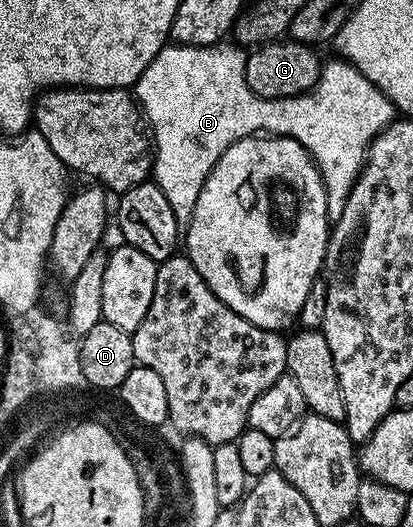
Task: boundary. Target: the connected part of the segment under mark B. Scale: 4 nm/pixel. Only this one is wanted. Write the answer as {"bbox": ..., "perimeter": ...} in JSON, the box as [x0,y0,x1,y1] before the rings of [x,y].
{"bbox":[135,43,395,222],"perimeter":[[[169,43],[166,44],[165,48],[157,52],[157,57],[145,68],[143,75],[137,80],[135,86],[135,97],[139,102],[140,112],[143,114],[147,125],[147,120],[149,120],[149,125],[153,128],[153,141],[151,137],[152,180],[161,188],[163,195],[167,195],[169,201],[174,203],[180,203],[180,201],[192,203],[199,199],[202,185],[205,184],[205,180],[208,179],[209,173],[215,167],[217,160],[227,151],[227,147],[231,147],[236,141],[242,141],[244,137],[254,135],[290,137],[298,141],[309,152],[310,157],[313,159],[313,164],[321,172],[321,182],[325,185],[325,194],[327,195],[327,215],[329,216],[330,222],[337,221],[339,215],[343,215],[343,207],[347,207],[347,195],[351,195],[351,187],[357,182],[357,176],[361,173],[361,169],[365,165],[365,159],[369,155],[370,143],[389,126],[390,121],[394,120],[395,110],[393,104],[389,102],[387,95],[383,95],[383,91],[379,91],[379,87],[375,87],[375,83],[371,83],[371,79],[367,79],[367,75],[359,72],[349,61],[342,61],[340,59],[334,59],[334,61],[326,60],[322,64],[321,77],[318,79],[316,87],[310,93],[304,93],[298,97],[280,97],[279,99],[257,97],[255,91],[251,91],[251,87],[247,87],[247,79],[245,78],[246,59],[246,50],[236,43],[218,43],[211,46],[187,46]]]}

